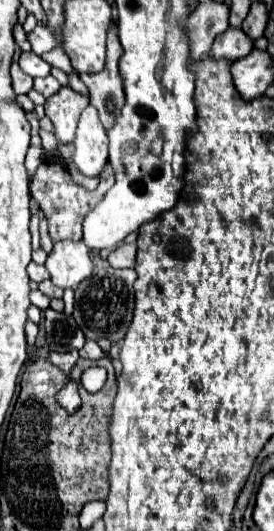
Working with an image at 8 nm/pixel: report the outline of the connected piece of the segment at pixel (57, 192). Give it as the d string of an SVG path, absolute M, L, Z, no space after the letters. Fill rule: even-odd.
M108 163L108 171L102 171L100 185L94 191L88 191L82 185L74 183L70 173L64 169L48 169L42 175L42 165L40 165L34 173L34 177L30 179L30 195L32 195L32 201L38 203L40 211L44 213L44 217L48 221L48 231L50 231L52 241L58 241L58 239L78 241L78 239L82 239L82 221L84 221L86 213L90 209L94 209L98 205L98 201L102 201L102 197L108 193L108 189L112 185L114 185L114 171L112 171L110 163Z

